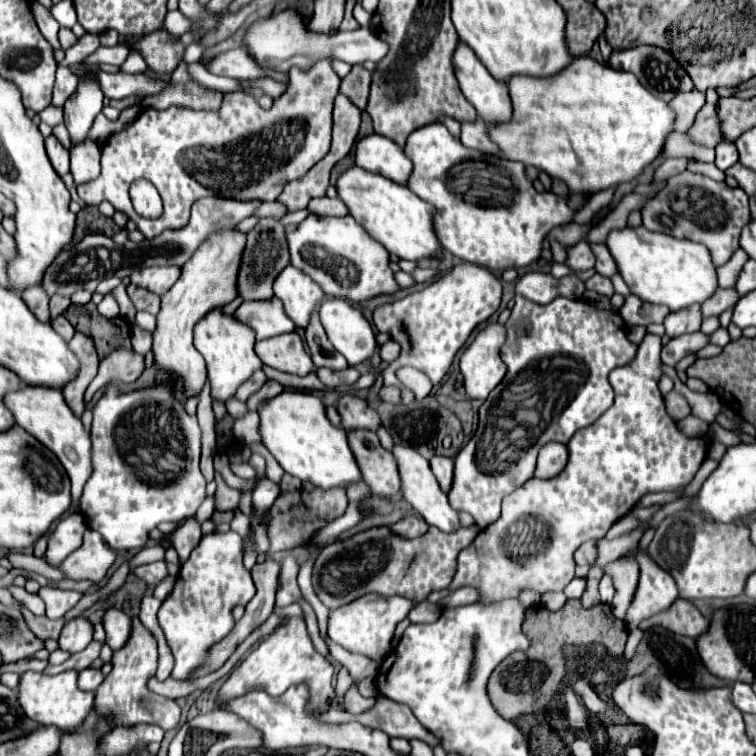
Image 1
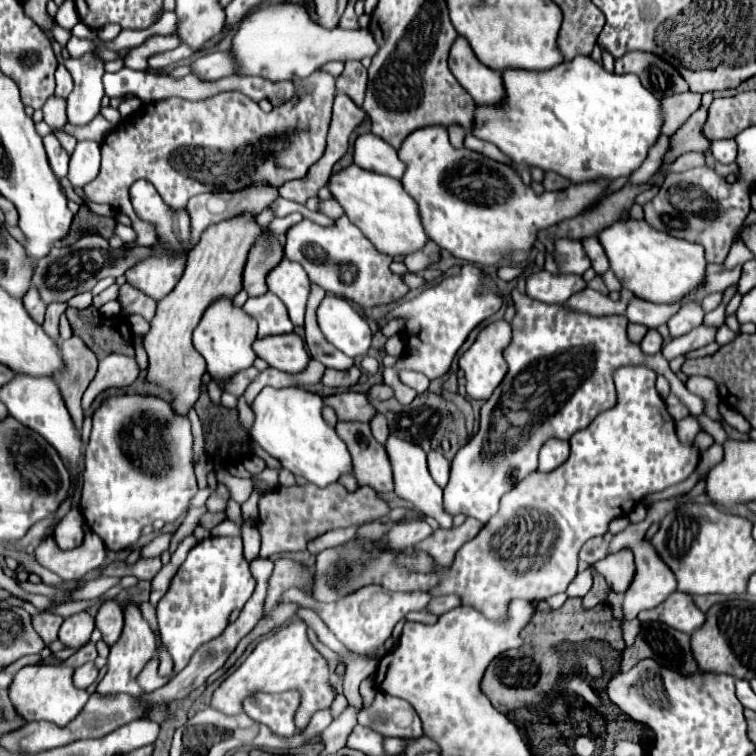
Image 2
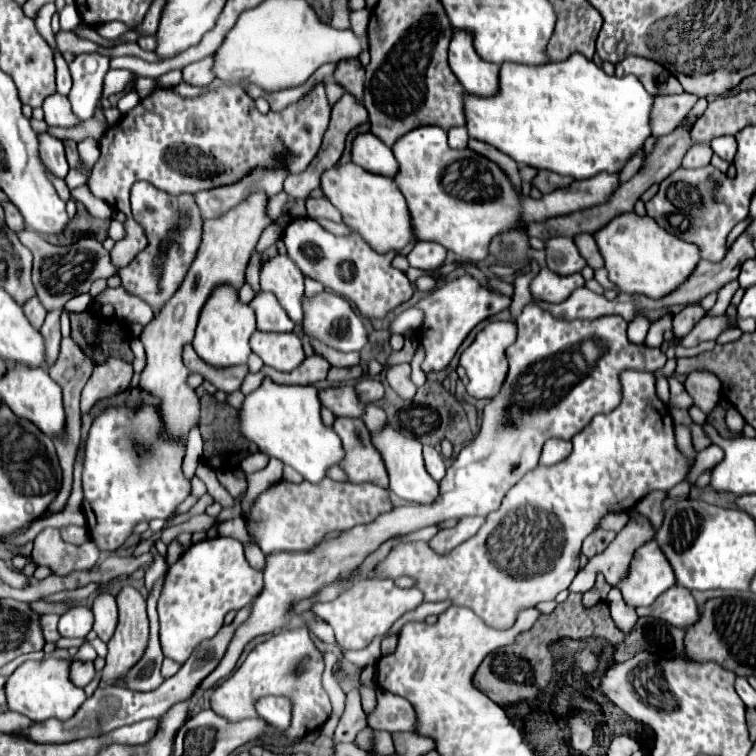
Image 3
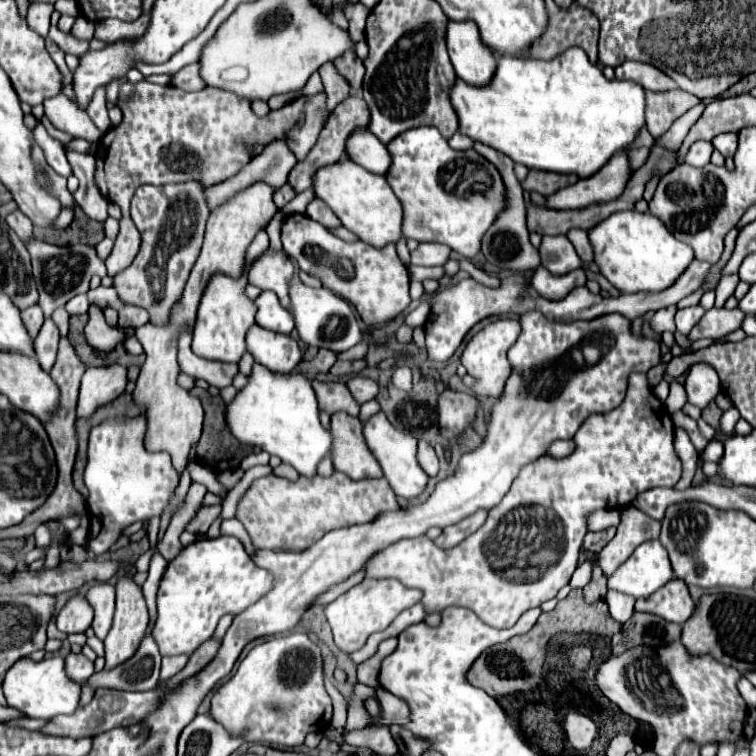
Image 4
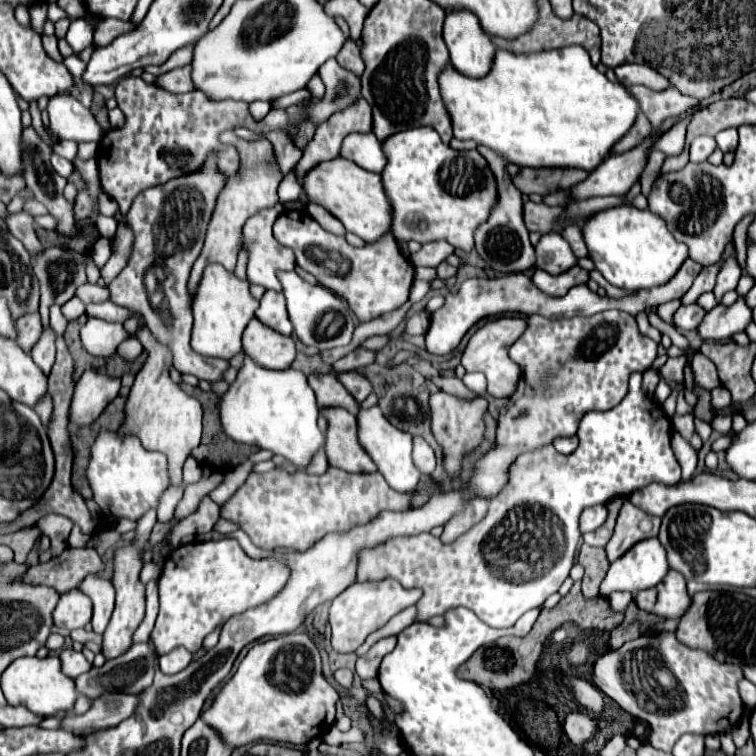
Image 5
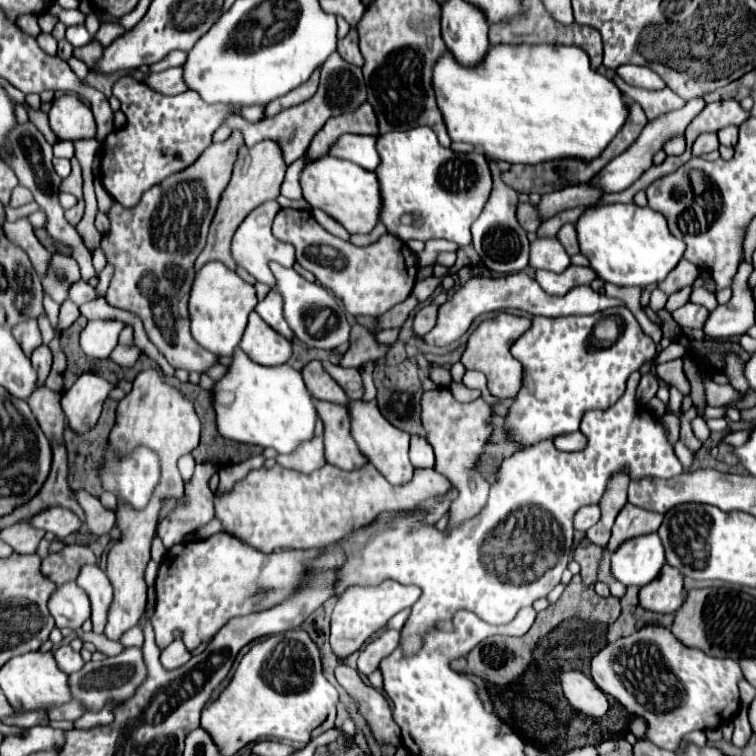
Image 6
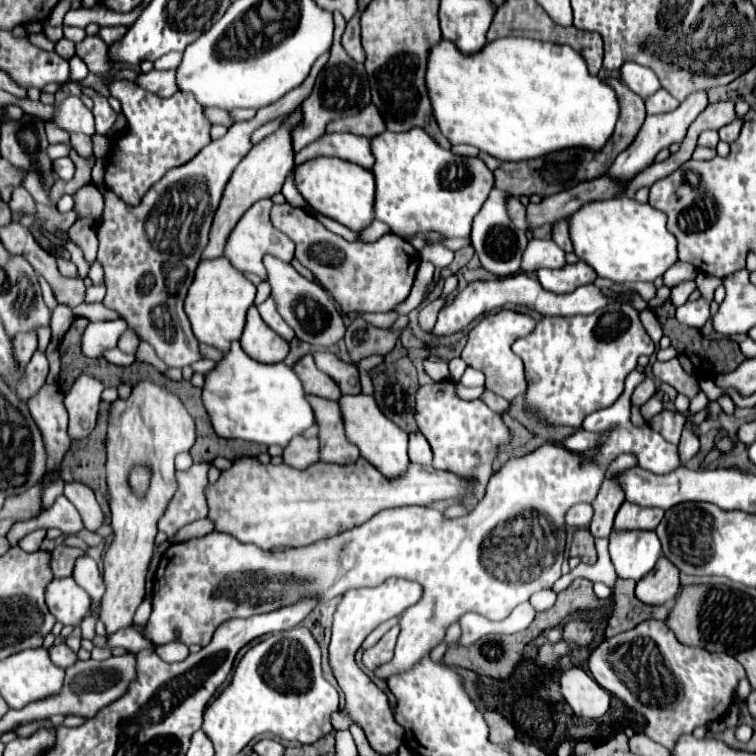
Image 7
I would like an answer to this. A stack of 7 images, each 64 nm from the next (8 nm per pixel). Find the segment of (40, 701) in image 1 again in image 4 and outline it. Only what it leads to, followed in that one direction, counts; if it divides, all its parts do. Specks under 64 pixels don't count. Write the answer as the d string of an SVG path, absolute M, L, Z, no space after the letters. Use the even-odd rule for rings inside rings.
M52 656L40 662L30 658L20 658L6 674L2 682L8 706L26 712L30 718L54 718L58 714L72 714L78 708L80 686L72 682L64 672L64 658Z

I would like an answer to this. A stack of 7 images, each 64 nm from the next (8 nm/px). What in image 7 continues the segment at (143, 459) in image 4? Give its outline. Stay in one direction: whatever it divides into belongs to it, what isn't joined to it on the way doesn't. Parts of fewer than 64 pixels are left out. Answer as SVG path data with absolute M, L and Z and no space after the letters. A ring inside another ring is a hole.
M138 466L138 468L132 470L130 482L132 482L132 488L134 488L138 494L142 494L144 488L148 488L148 476L150 476L150 472L148 472L146 468L142 468L142 466Z

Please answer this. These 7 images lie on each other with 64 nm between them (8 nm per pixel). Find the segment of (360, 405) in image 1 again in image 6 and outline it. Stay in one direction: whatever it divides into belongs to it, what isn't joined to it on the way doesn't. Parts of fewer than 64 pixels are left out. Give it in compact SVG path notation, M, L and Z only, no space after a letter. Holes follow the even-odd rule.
M312 360L302 368L302 378L306 382L308 392L314 398L334 402L334 404L342 404L342 406L348 404L348 398L346 398L344 390L328 376L328 372L324 372L324 368L318 360Z

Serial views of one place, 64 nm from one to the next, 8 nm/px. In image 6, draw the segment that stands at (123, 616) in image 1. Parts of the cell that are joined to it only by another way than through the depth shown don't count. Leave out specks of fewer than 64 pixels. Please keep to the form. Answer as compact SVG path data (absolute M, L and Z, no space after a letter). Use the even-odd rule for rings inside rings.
M86 564L84 568L80 568L76 584L86 590L88 598L92 602L94 632L102 634L104 626L106 626L108 604L112 602L112 584L110 584L108 576L96 564Z

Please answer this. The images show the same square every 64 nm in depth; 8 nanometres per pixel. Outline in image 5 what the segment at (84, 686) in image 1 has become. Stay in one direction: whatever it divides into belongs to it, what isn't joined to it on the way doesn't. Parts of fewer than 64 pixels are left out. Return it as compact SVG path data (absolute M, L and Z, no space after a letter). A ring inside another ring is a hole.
M62 650L60 652L60 662L62 662L62 672L66 674L66 676L70 676L70 678L76 678L78 674L84 674L84 672L88 672L88 668L92 666L84 656L82 656L82 652L76 652L76 650Z

